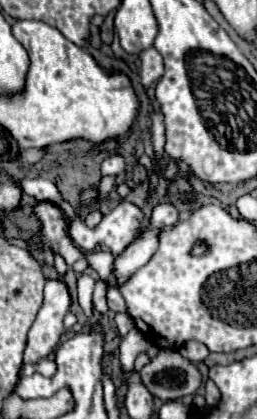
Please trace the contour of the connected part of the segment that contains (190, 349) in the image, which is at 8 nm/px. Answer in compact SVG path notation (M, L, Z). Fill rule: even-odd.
M189 341L184 346L179 349L182 356L191 360L193 363L198 363L203 361L208 355L208 348L197 341Z

